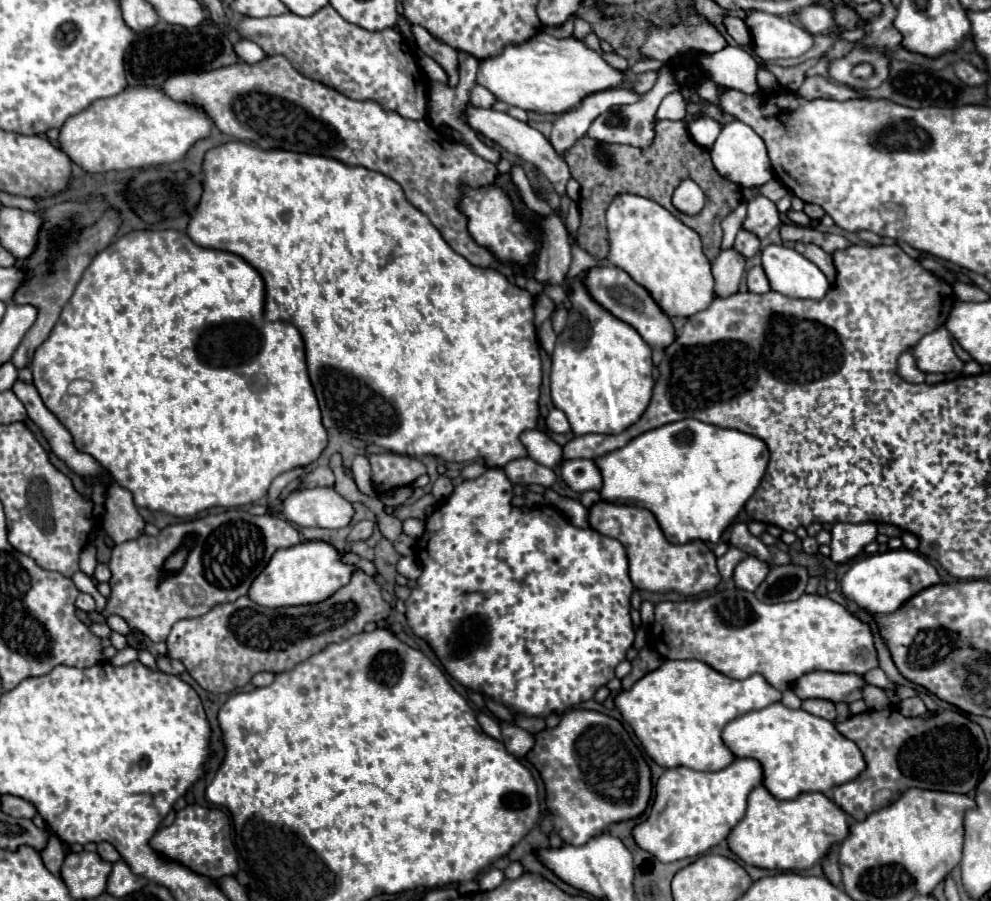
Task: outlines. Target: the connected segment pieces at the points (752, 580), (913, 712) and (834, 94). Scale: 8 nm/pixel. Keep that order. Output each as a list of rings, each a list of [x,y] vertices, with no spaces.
[[[748,555],[746,559],[742,559],[736,567],[734,567],[734,583],[738,589],[744,589],[744,591],[754,591],[762,581],[764,577],[768,575],[770,571],[770,565]]]
[[[916,695],[916,697],[910,697],[910,699],[904,699],[900,701],[900,713],[902,715],[908,715],[908,717],[918,717],[918,715],[924,715],[928,709],[924,705],[924,701]]]
[[[808,77],[804,79],[802,87],[798,89],[798,95],[802,99],[816,99],[816,97],[822,97],[822,99],[836,99],[836,101],[848,101],[848,99],[860,99],[864,95],[860,95],[858,91],[850,89],[850,87],[844,87],[844,85],[836,85],[824,77]]]

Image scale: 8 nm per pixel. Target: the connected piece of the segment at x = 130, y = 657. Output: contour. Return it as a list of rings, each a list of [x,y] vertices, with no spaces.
[[[124,647],[124,649],[120,649],[120,651],[110,659],[110,663],[112,663],[112,665],[124,665],[124,663],[130,663],[130,661],[136,661],[136,659],[138,659],[136,649]]]

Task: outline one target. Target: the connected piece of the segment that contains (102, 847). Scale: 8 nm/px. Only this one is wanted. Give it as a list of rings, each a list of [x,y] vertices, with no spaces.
[[[98,843],[98,855],[100,855],[104,861],[108,861],[108,863],[116,863],[116,861],[122,859],[120,853],[118,853],[110,843]]]

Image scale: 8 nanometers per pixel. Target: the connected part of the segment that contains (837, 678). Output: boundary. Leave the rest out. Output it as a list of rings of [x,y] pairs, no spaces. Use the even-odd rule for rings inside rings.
[[[812,671],[802,675],[794,683],[794,693],[800,699],[830,699],[834,703],[844,701],[856,701],[862,697],[862,685],[864,679],[860,675],[848,675],[848,673],[830,673],[830,671]]]

